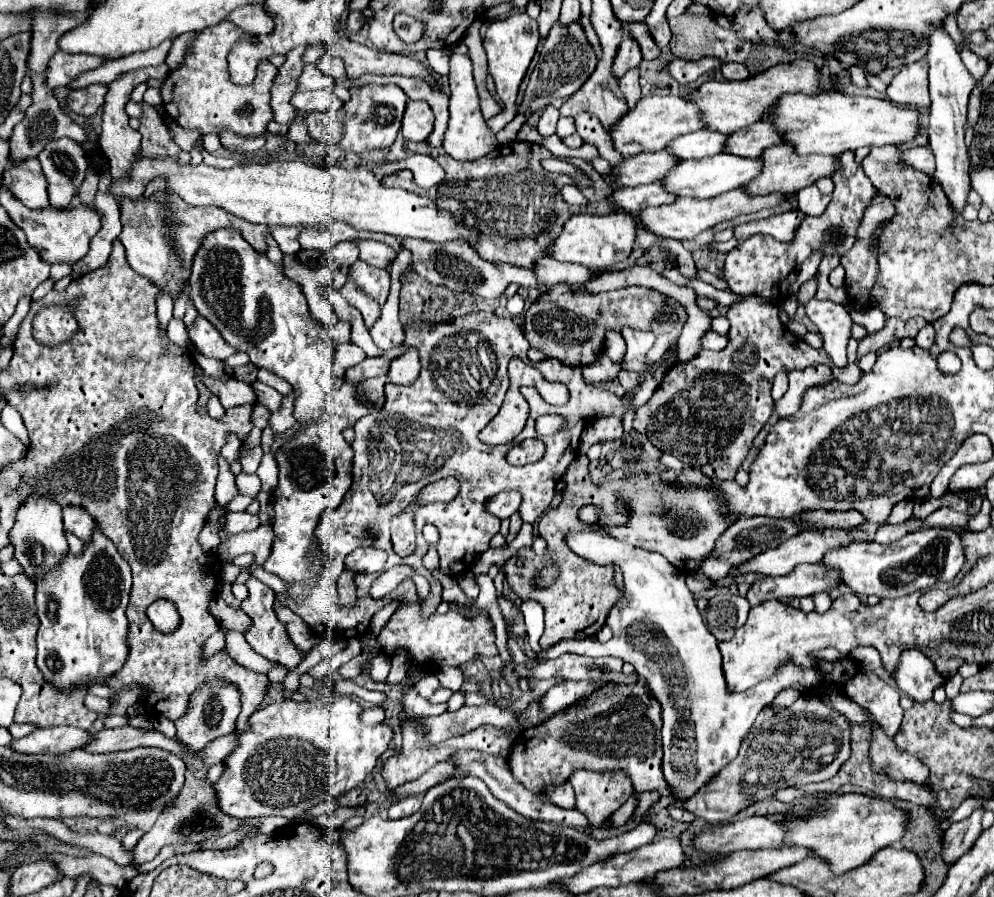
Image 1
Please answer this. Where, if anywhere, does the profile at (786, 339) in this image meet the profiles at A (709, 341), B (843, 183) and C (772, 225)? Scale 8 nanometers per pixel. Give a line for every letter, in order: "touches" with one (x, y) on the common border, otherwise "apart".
A: touches (720, 349)
B: touches (764, 299)
C: apart

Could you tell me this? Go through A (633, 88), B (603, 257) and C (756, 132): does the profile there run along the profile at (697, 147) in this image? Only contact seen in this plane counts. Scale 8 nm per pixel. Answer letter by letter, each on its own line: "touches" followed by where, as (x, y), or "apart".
A: apart
B: apart
C: touches (726, 143)

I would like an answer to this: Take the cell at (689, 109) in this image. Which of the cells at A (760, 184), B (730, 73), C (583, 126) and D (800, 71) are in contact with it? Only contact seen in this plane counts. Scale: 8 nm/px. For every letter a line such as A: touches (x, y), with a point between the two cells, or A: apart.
A: apart
B: apart
C: touches (613, 144)
D: touches (698, 110)

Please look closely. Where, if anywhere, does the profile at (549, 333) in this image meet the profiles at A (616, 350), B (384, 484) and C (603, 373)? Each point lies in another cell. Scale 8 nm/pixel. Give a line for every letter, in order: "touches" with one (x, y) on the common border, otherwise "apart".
A: touches (604, 335)
B: touches (562, 363)
C: touches (592, 361)

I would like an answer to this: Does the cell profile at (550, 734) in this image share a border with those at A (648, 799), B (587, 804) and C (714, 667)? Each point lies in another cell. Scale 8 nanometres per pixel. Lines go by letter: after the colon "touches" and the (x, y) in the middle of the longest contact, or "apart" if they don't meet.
A: touches (649, 790)
B: touches (604, 770)
C: touches (660, 729)

